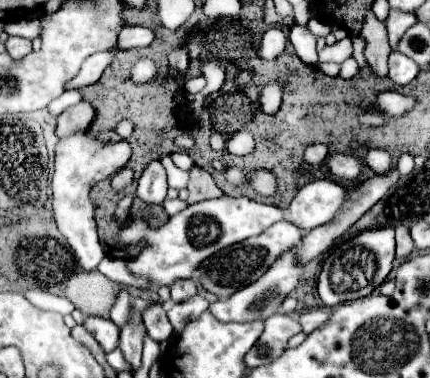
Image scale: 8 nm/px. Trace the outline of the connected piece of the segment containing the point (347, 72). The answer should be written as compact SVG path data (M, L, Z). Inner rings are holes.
M349 58L349 60L345 60L343 64L341 64L341 72L339 72L339 76L343 78L343 80L351 80L355 74L357 74L357 62L355 62L355 58Z

